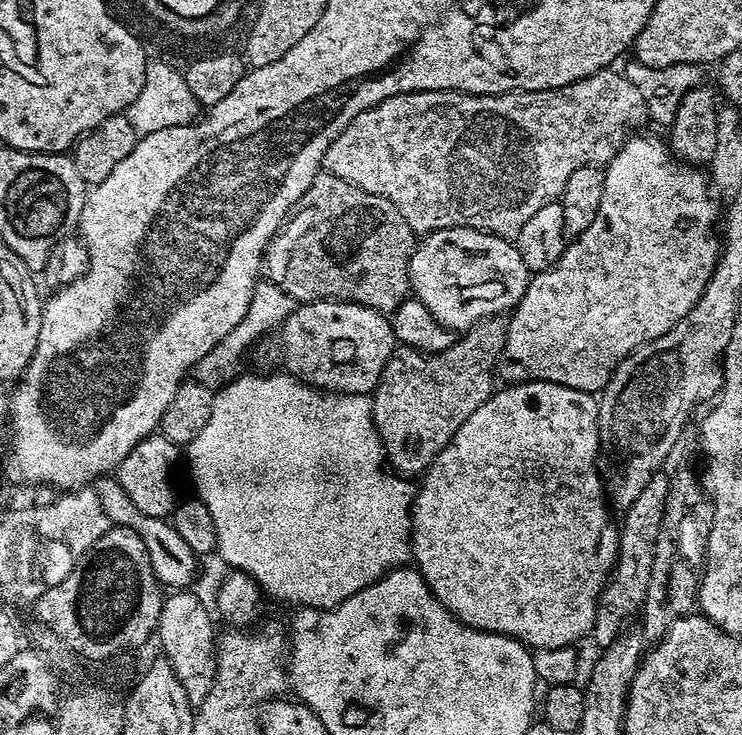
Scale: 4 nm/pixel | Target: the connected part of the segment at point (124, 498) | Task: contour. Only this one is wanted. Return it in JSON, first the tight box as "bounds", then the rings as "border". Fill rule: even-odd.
{"bounds":[92,475,199,590],"border":[[[107,475],[97,479],[92,486],[92,491],[102,505],[102,510],[111,525],[120,528],[134,530],[144,543],[147,553],[150,555],[150,564],[154,569],[155,577],[158,578],[161,587],[168,590],[184,590],[192,586],[196,578],[199,557],[197,557],[187,545],[172,524],[163,517],[146,515],[134,505],[130,496],[122,488],[119,479],[113,475]]]}

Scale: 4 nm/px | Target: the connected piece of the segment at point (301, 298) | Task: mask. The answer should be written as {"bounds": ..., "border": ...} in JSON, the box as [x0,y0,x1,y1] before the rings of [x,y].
{"bounds":[262,170,417,314],"border":[[[322,170],[314,178],[310,190],[306,190],[306,194],[301,198],[298,207],[289,215],[282,231],[265,248],[262,272],[268,282],[276,284],[295,302],[342,300],[346,304],[361,304],[367,308],[373,308],[376,312],[391,314],[395,308],[402,306],[404,300],[409,299],[408,263],[417,243],[417,233],[413,232],[411,226],[406,222],[406,218],[402,218],[402,210],[398,210],[398,206],[394,206],[394,202],[386,202],[386,198],[378,198],[374,194],[366,194],[366,190],[356,188],[350,182],[346,182],[342,178]]]}

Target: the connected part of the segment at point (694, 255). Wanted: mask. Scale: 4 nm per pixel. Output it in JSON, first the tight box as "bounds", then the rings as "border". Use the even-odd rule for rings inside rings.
{"bounds":[498,134,722,393],"border":[[[632,134],[627,137],[620,152],[604,168],[604,189],[602,190],[602,203],[598,205],[598,218],[594,218],[594,222],[590,222],[588,229],[565,247],[562,258],[558,258],[558,262],[553,268],[545,272],[537,272],[529,279],[528,289],[524,291],[519,304],[507,317],[506,346],[502,363],[498,368],[499,379],[504,379],[504,382],[525,384],[527,380],[541,380],[570,386],[583,392],[599,393],[608,385],[612,371],[635,348],[640,348],[654,338],[666,334],[666,330],[670,330],[679,320],[686,318],[686,314],[690,314],[690,310],[698,302],[706,282],[712,277],[716,259],[720,257],[722,240],[718,235],[718,212],[716,216],[718,200],[709,185],[709,177],[699,167],[677,160],[661,137],[659,140],[656,136],[636,135],[640,134]]]}

